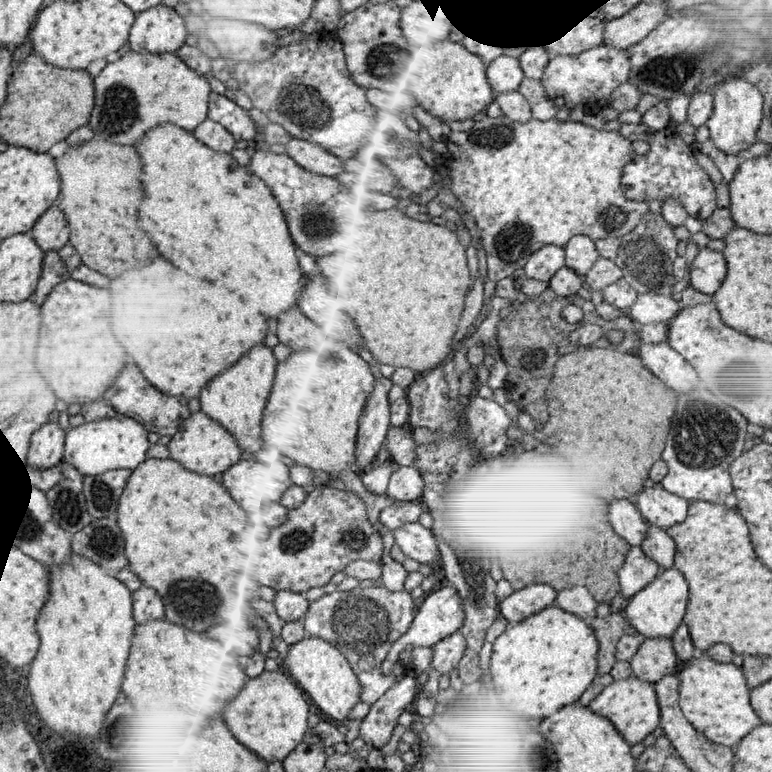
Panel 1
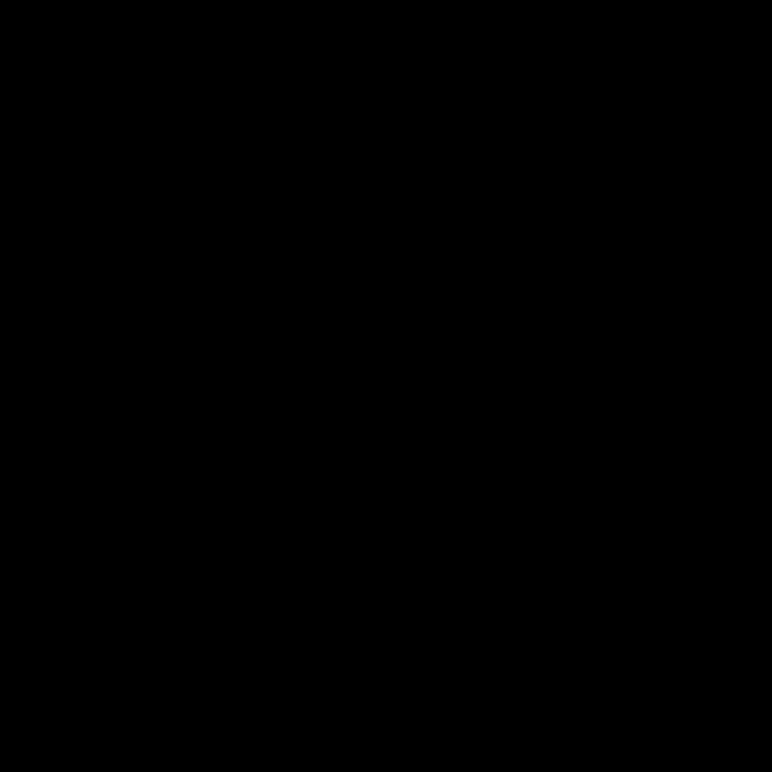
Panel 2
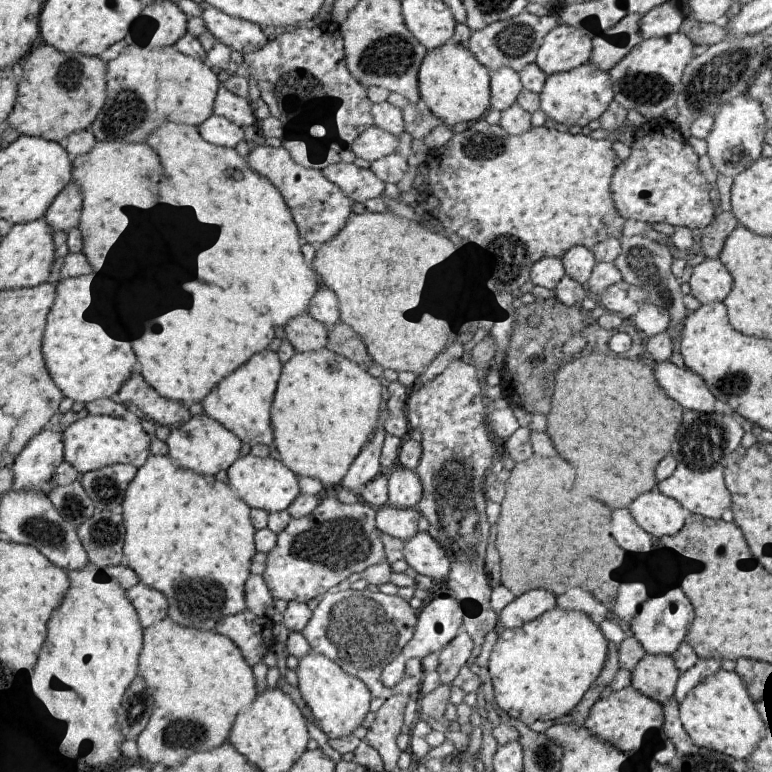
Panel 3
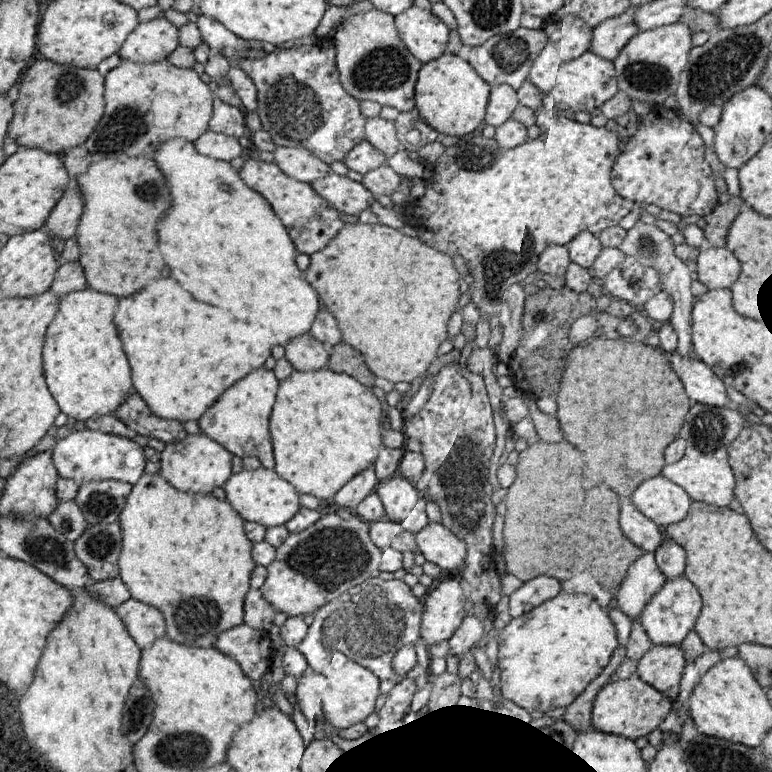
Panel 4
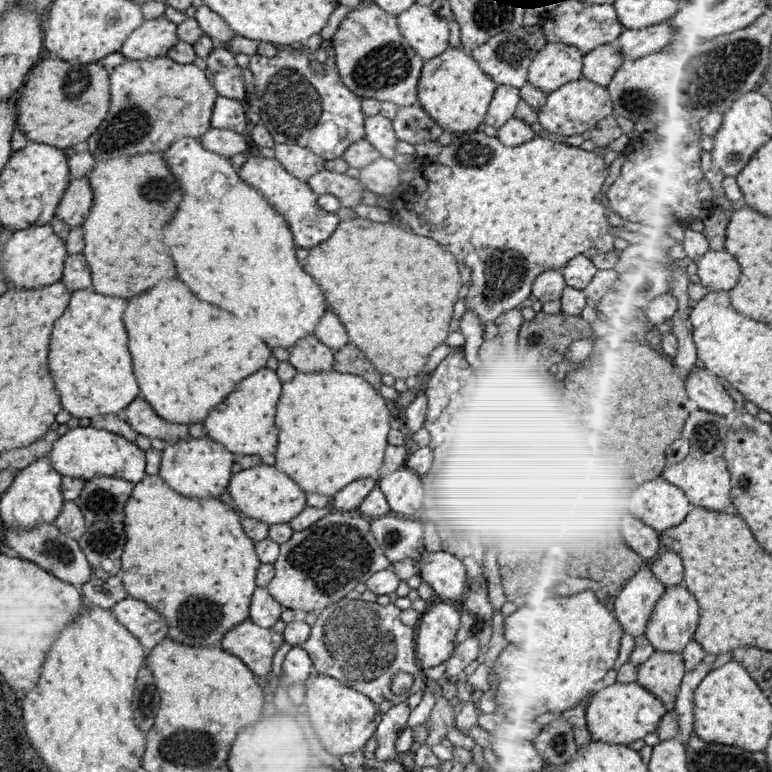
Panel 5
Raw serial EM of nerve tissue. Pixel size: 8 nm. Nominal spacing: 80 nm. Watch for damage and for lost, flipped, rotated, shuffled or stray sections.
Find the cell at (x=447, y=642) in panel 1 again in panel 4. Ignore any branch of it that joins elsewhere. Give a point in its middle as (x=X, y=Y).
(x=471, y=630)

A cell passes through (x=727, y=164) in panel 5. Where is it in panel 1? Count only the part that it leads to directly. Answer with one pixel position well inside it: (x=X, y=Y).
(x=737, y=106)

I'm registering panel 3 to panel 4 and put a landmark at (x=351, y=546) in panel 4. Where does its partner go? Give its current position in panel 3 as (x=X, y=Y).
(x=356, y=533)

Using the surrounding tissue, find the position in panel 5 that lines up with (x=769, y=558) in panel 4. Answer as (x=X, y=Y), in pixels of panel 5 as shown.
(x=766, y=561)

